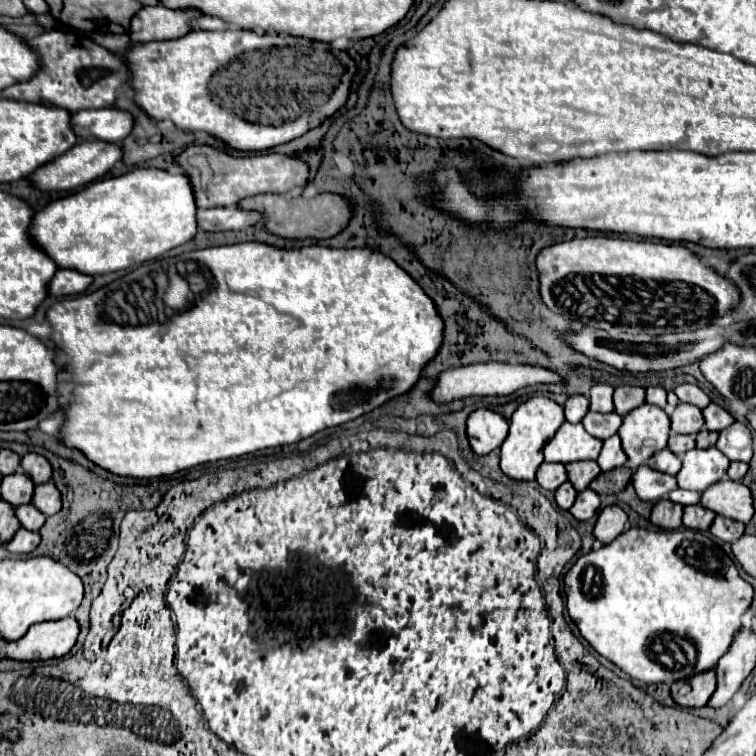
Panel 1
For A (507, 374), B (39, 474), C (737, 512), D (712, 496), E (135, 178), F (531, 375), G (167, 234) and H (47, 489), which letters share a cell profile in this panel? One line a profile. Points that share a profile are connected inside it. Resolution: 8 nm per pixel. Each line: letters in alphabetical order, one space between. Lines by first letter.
A F
B
C D
E G
H

